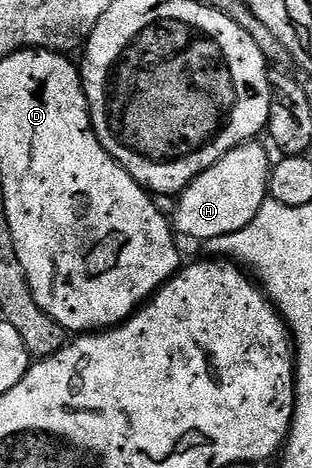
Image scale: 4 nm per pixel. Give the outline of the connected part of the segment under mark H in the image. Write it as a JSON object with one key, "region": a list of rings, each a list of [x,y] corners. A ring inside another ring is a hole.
{"region":[[[249,142],[230,150],[214,166],[192,179],[191,184],[179,193],[174,215],[174,228],[181,237],[207,242],[234,234],[242,226],[254,222],[254,214],[262,207],[268,195],[270,159],[260,142]]]}

